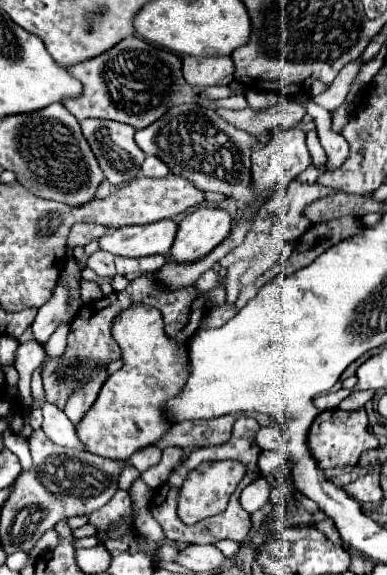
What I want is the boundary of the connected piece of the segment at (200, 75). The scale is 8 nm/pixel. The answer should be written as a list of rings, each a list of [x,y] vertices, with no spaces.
[[[185,56],[183,58],[183,78],[191,86],[227,86],[233,82],[233,60],[223,58],[203,58]]]

